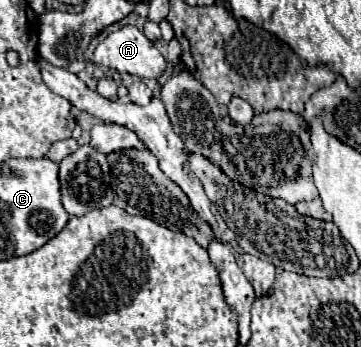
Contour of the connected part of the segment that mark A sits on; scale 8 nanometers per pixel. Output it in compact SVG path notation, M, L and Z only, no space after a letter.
M122 26L106 36L96 46L90 62L140 78L158 78L166 72L164 56L136 26Z

